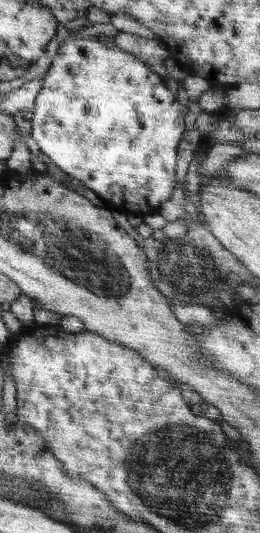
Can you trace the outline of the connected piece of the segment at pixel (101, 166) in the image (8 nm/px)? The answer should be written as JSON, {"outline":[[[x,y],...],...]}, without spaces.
{"outline":[[[68,36],[59,47],[57,54],[52,58],[51,66],[42,78],[42,87],[31,111],[33,113],[31,144],[38,146],[39,150],[49,156],[49,160],[55,166],[59,166],[60,170],[65,172],[68,177],[73,176],[96,193],[106,203],[109,210],[126,216],[139,216],[144,219],[147,215],[157,212],[163,203],[169,201],[169,197],[171,197],[171,193],[176,186],[177,151],[181,137],[186,131],[185,116],[187,116],[188,107],[181,104],[173,96],[171,90],[167,88],[165,77],[151,70],[140,59],[135,58],[125,50],[121,50],[112,41],[98,38],[94,40],[78,39],[75,36]]]}

